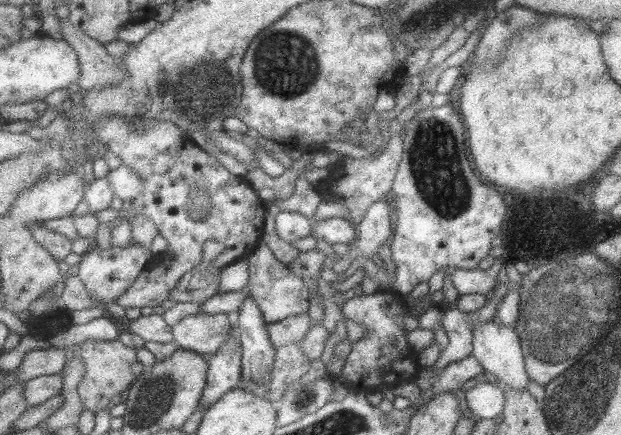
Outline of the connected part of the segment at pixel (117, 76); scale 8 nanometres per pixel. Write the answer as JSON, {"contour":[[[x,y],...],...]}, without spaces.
{"contour":[[[58,19],[60,34],[68,46],[77,54],[80,75],[77,85],[85,91],[117,84],[125,76],[119,59],[106,53],[104,45],[94,38],[90,38],[74,26],[69,19]]]}

